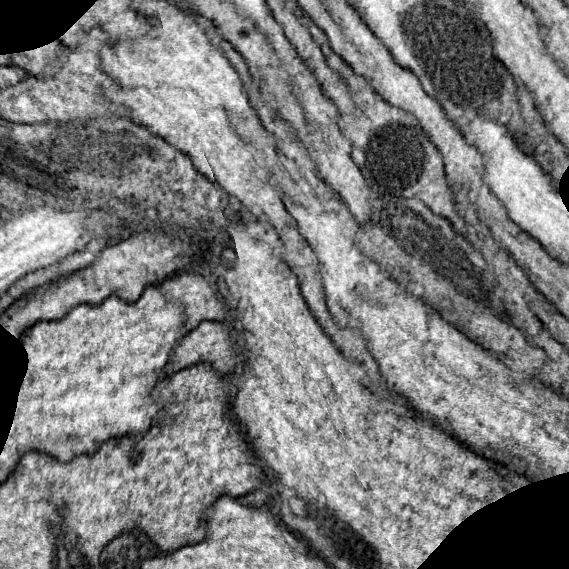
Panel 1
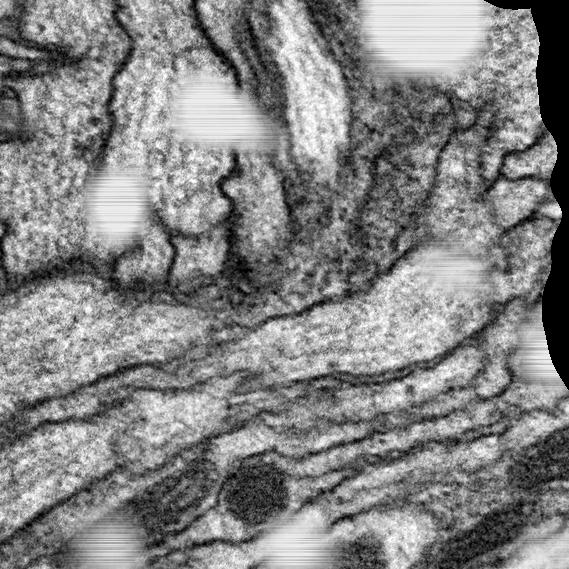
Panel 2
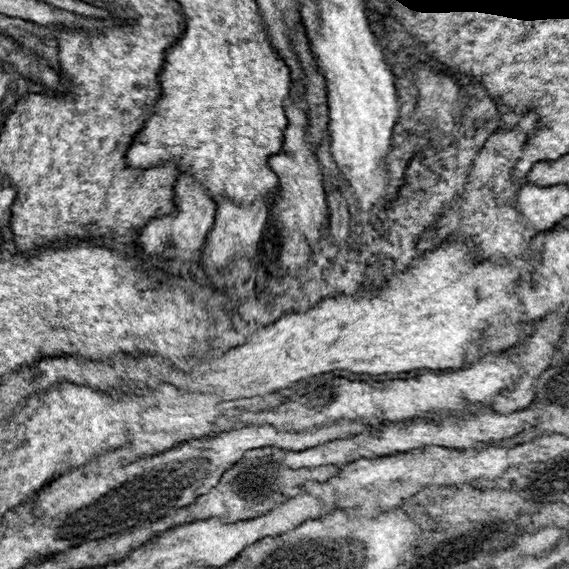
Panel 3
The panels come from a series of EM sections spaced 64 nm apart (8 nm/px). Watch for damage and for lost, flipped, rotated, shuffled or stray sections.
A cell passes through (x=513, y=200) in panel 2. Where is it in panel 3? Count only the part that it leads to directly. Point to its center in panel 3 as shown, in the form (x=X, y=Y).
(x=539, y=207)

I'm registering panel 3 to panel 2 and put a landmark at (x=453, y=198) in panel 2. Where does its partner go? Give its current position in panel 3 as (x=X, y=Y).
(x=478, y=201)

